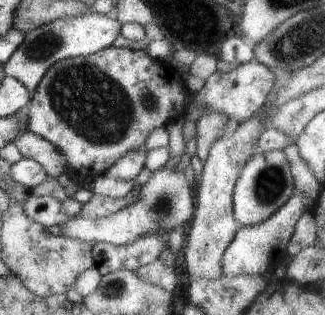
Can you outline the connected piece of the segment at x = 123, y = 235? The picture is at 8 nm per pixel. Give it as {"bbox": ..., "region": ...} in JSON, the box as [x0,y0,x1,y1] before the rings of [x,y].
{"bbox":[58,167,194,246],"region":[[[162,167],[158,171],[154,171],[151,178],[143,186],[139,186],[136,191],[140,196],[138,202],[118,209],[117,212],[108,216],[93,219],[79,216],[70,217],[70,220],[58,225],[60,236],[82,240],[91,245],[100,241],[124,246],[144,235],[157,232],[158,228],[168,233],[177,226],[188,226],[188,222],[193,216],[194,191],[193,186],[188,186],[183,172],[176,172],[174,167],[172,169]]]}

